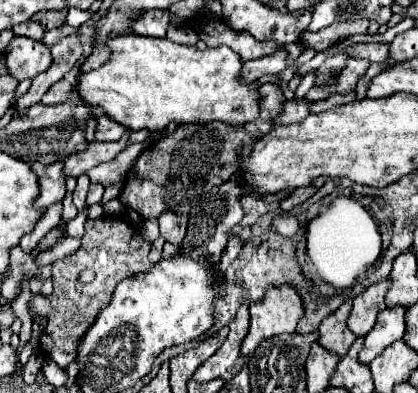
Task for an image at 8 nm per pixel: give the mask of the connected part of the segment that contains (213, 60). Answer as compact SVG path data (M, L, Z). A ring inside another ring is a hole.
M127 33L121 37L113 37L109 41L111 59L103 67L81 75L79 93L87 99L89 105L99 105L111 119L125 125L131 131L149 129L151 133L163 131L169 123L175 125L205 125L211 121L221 121L229 127L243 127L259 117L261 93L257 81L243 83L241 57L229 47L221 45L215 49L199 51L195 45L179 45L169 39L153 39L139 37L135 33Z

